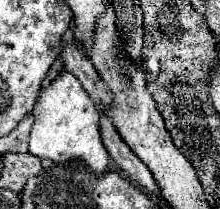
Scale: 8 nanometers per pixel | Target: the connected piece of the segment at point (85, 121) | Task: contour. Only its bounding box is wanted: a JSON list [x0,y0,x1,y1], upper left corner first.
[30,68,110,172]

